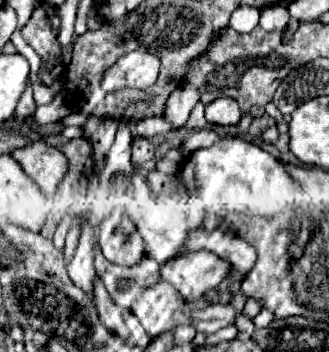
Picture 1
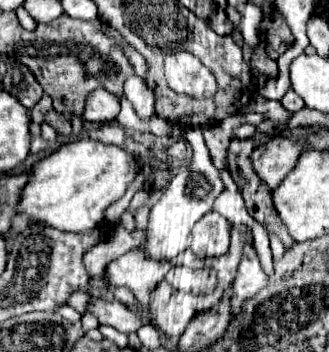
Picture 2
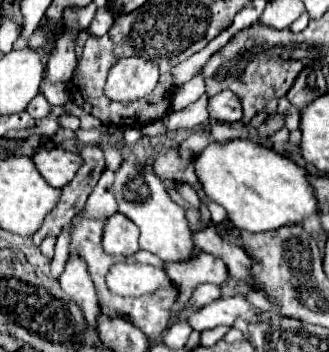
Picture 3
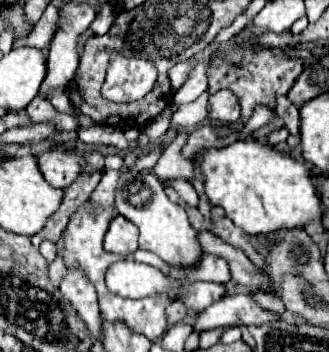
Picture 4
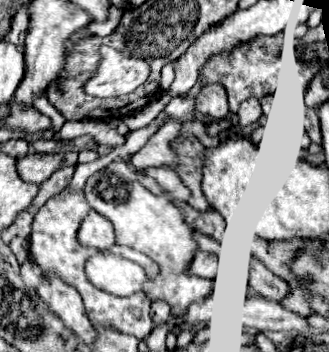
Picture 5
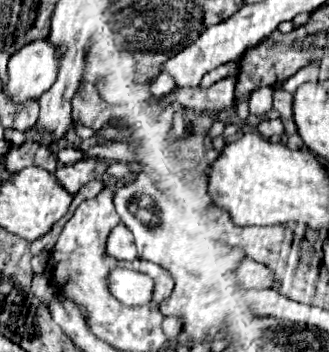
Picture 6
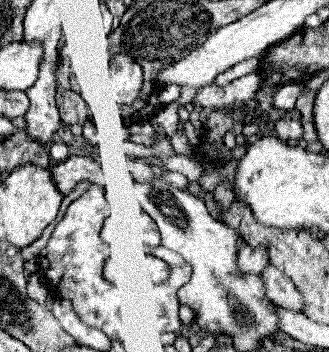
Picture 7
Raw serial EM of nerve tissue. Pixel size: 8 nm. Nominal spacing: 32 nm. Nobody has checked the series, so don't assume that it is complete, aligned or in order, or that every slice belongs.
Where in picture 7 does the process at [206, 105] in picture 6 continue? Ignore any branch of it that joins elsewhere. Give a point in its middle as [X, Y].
[217, 98]

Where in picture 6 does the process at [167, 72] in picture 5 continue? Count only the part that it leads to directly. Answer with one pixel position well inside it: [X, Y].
[166, 84]

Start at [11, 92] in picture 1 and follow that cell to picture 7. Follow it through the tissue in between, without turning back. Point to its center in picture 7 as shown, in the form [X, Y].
[12, 71]

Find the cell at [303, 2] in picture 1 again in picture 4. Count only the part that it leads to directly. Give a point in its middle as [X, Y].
[316, 1]

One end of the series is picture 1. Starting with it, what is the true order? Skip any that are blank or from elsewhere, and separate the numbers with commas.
1, 2, 3, 4, 5, 6, 7

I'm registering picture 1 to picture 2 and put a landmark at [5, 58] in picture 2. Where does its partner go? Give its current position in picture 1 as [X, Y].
[308, 69]

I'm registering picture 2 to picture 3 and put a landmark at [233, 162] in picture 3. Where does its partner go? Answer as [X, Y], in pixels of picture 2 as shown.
[95, 164]

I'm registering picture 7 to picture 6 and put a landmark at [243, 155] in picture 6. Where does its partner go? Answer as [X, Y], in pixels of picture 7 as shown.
[262, 155]

